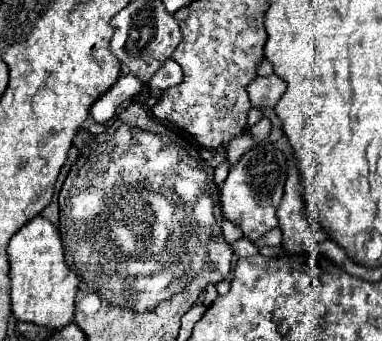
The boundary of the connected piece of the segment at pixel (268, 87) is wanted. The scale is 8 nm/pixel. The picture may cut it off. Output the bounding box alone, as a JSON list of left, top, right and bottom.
[248,75,286,107]

